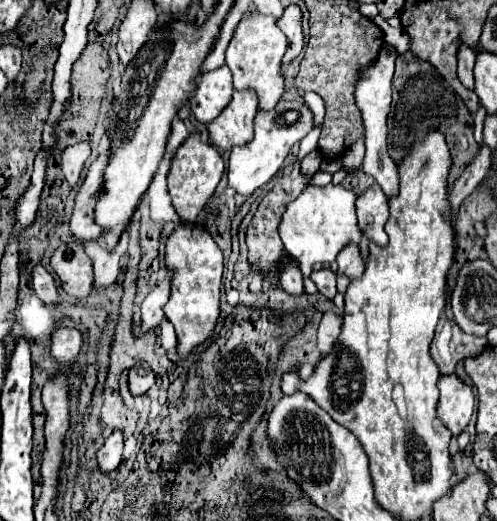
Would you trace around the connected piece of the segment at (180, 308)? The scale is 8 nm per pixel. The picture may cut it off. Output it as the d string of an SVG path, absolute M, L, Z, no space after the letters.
M184 224L168 236L166 264L176 270L176 276L172 282L170 300L164 306L164 314L176 328L178 356L184 360L194 348L202 346L214 336L214 328L220 318L220 282L224 270L222 252L204 228Z

